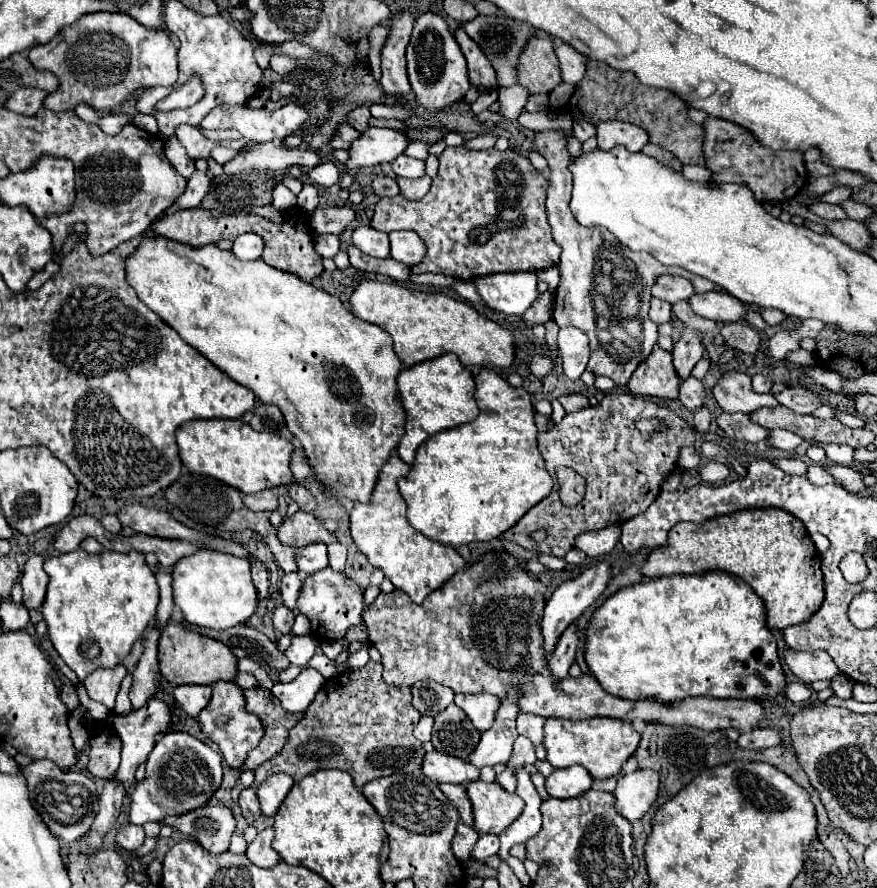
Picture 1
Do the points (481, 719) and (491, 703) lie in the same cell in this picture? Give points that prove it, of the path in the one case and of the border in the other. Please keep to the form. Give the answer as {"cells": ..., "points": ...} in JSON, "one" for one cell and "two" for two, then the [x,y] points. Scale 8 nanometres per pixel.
{"cells":"one","points":[[487,713]]}

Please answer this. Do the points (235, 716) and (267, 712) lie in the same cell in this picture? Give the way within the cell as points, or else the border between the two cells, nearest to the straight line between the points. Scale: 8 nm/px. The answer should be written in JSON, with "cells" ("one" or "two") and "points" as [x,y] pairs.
{"cells":"two","points":[[241,768],[247,755],[259,745],[264,737],[264,729],[260,719],[257,719],[256,715],[245,711],[243,690]]}

